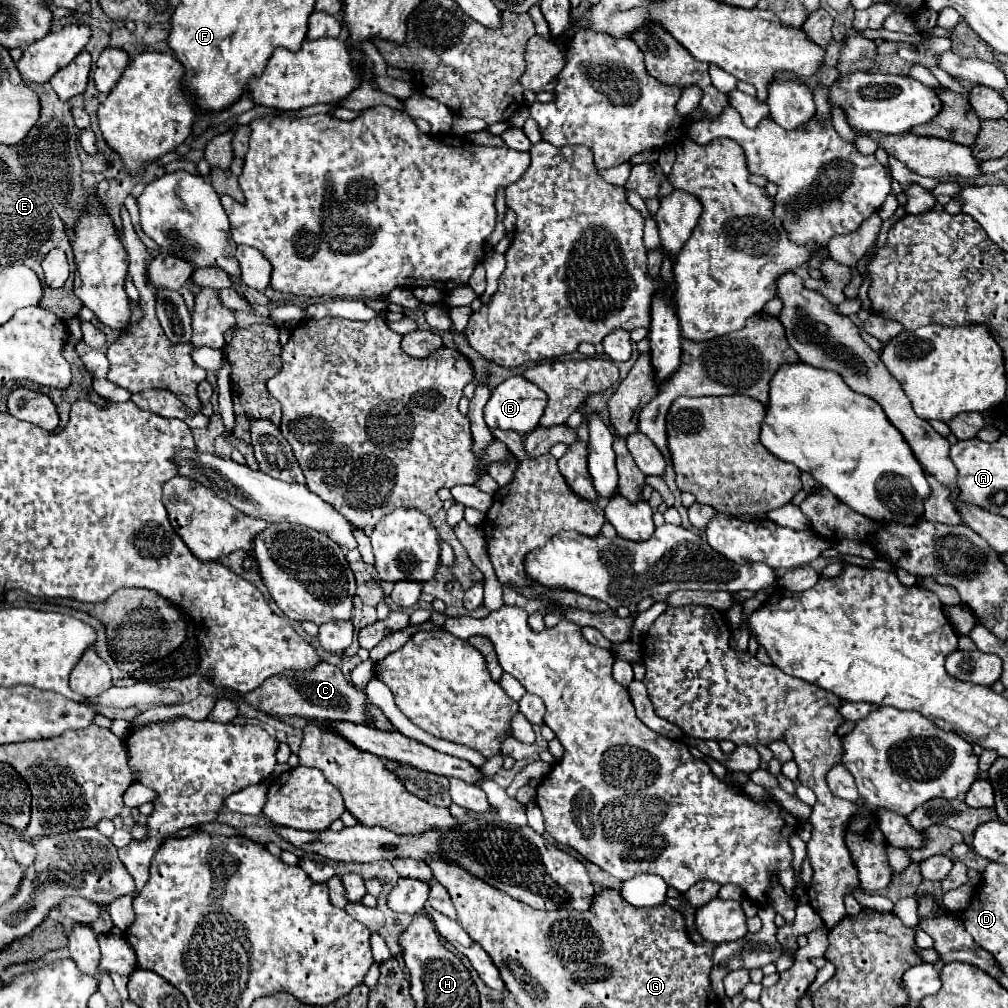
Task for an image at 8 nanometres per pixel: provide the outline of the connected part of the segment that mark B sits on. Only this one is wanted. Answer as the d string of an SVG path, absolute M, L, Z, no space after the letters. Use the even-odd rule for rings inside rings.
M510 377L492 391L492 395L484 407L484 421L492 429L516 431L520 435L526 435L538 427L538 419L542 417L544 407L546 407L546 393L544 391L540 391L536 385L532 385L524 377Z

